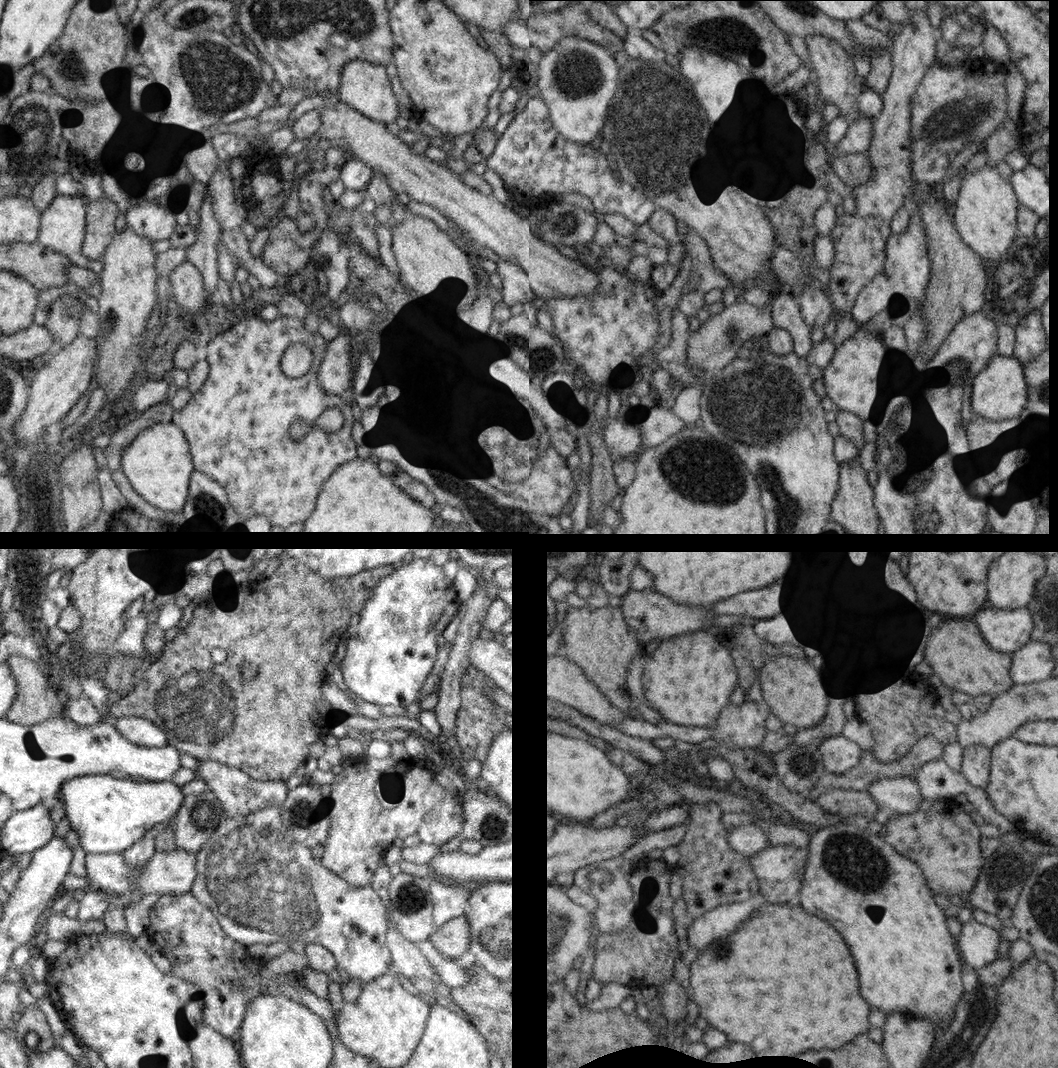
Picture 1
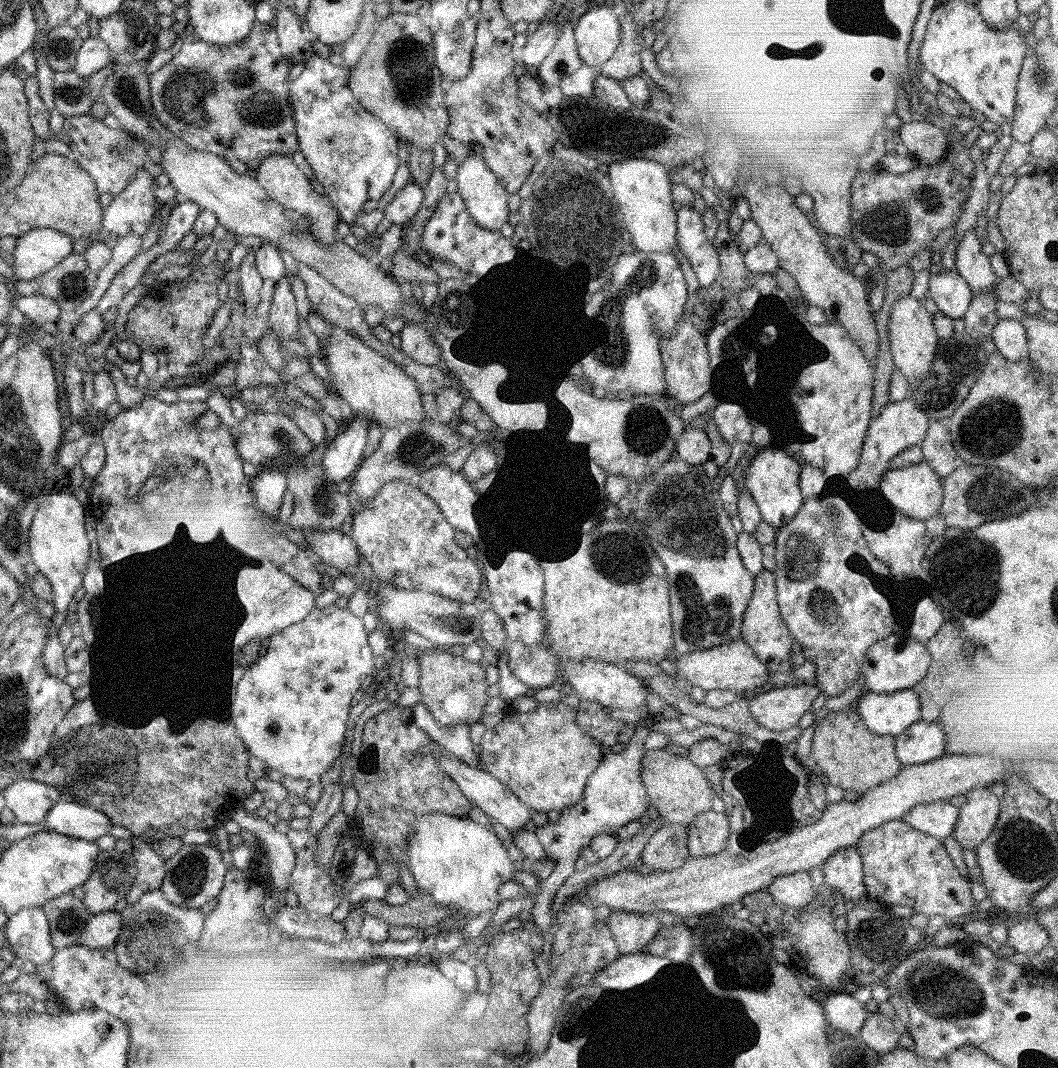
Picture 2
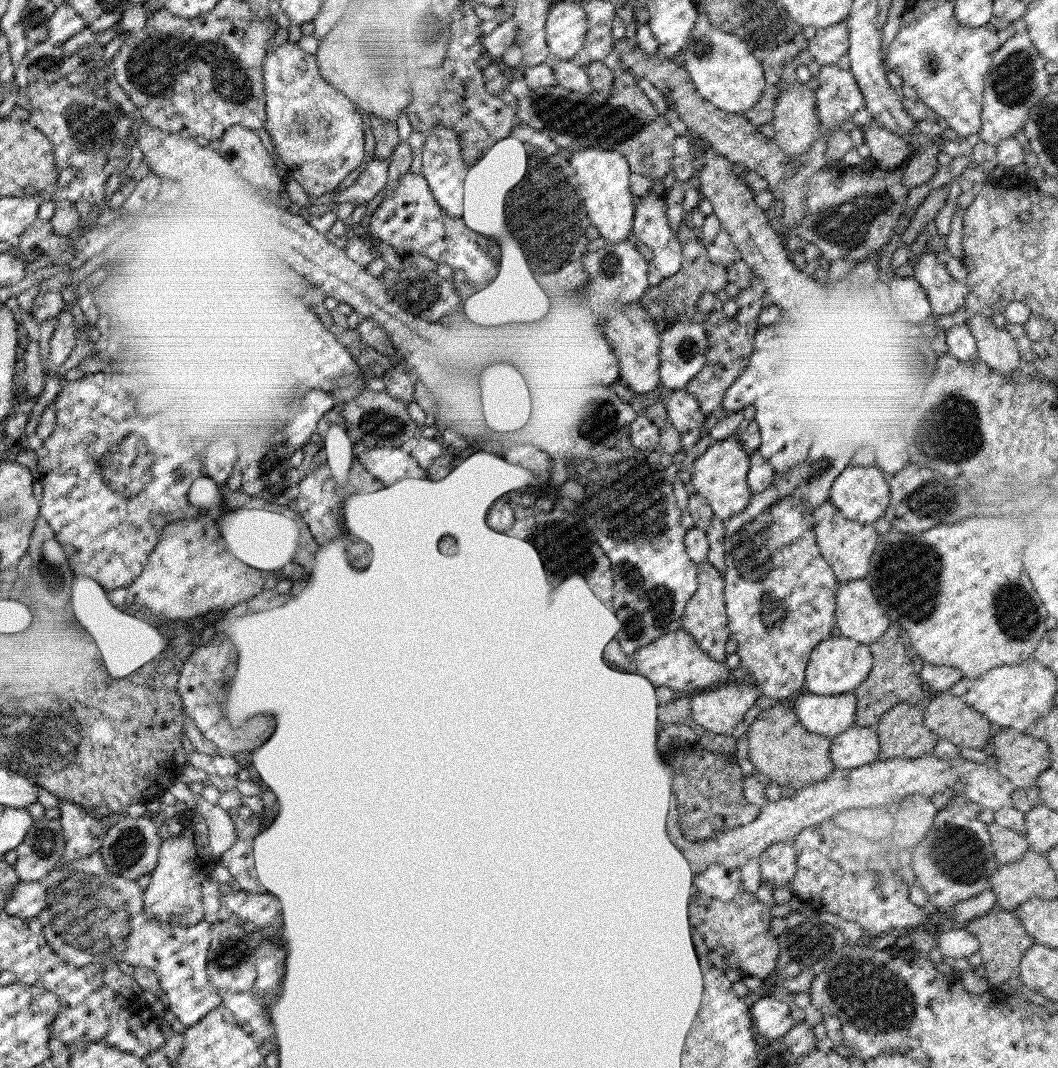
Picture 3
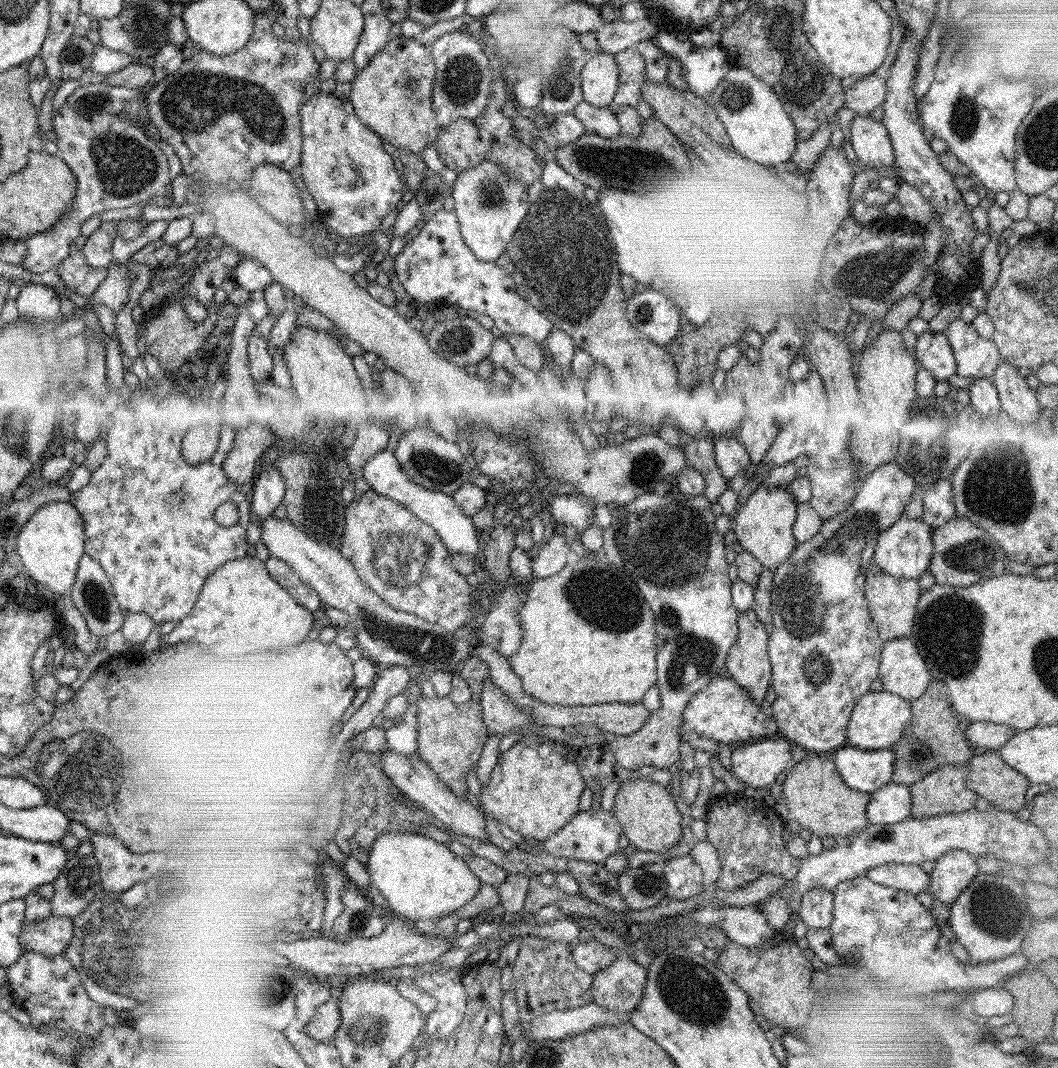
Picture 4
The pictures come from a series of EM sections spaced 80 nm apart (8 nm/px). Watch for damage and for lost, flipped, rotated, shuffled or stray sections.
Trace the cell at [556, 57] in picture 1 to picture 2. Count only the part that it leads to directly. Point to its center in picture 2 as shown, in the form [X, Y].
[485, 197]

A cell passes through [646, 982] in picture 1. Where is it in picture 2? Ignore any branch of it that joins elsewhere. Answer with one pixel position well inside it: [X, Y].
[515, 981]

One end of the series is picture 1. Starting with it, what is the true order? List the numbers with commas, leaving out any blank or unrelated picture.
1, 4, 3, 2

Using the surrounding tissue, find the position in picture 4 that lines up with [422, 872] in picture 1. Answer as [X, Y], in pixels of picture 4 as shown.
[289, 957]

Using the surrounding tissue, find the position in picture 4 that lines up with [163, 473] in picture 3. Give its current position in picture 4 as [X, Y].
[213, 514]

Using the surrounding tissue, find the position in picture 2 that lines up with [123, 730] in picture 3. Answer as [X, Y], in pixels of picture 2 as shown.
[181, 757]

